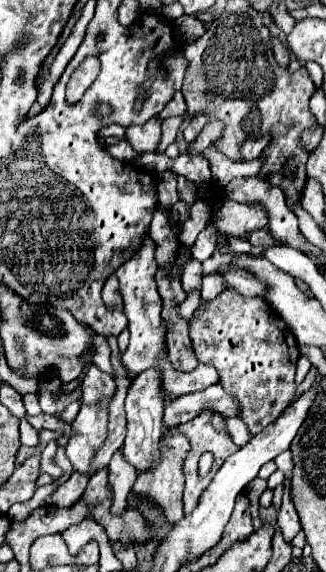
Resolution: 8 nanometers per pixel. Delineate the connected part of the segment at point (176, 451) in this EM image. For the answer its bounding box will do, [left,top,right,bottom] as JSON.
[133,426,191,524]

